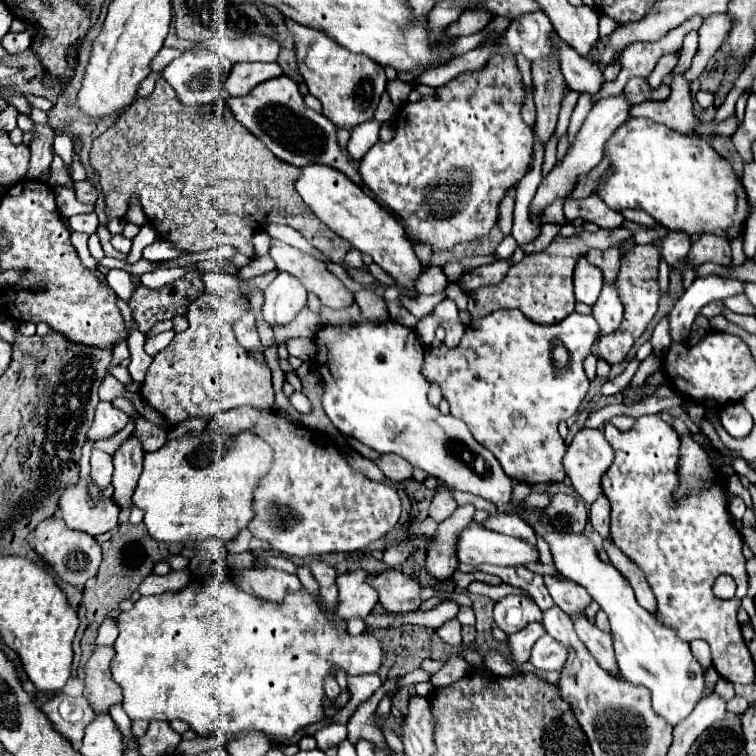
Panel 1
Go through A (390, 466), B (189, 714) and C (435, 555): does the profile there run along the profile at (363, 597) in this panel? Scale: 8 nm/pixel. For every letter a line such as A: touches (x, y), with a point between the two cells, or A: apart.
A: apart
B: touches (337, 600)
C: apart

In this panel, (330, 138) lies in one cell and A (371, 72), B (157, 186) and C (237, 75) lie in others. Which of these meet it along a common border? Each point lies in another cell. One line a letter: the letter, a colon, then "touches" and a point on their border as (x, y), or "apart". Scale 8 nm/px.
A: touches (329, 119)
B: touches (258, 138)
C: touches (255, 86)

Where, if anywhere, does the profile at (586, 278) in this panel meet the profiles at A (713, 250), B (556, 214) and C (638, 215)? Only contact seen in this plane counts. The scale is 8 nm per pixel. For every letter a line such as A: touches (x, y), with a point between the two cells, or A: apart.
A: apart
B: apart
C: apart

